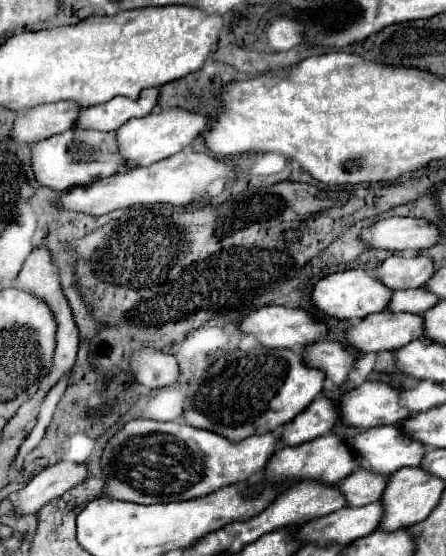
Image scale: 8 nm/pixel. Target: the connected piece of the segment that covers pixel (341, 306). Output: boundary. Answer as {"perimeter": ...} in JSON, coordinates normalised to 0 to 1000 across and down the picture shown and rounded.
{"perimeter":[[[762,487],[762,491],[744,491],[722,498],[704,516],[700,516],[700,531],[695,541],[726,559],[735,570],[744,567],[776,567],[776,574],[812,574],[830,563],[848,563],[865,556],[865,534],[874,534],[874,520],[857,520],[857,513],[848,513],[848,505],[839,505],[839,498],[830,498],[830,491],[821,487]]]}

